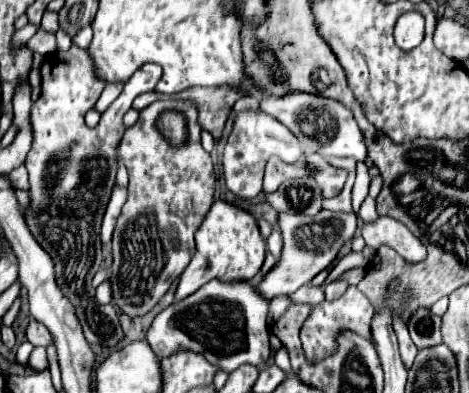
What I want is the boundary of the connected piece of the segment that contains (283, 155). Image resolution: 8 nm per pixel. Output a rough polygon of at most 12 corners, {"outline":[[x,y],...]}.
{"outline":[[242,112],[224,148],[240,198],[262,192],[266,162],[294,164],[300,140],[266,112]]}

